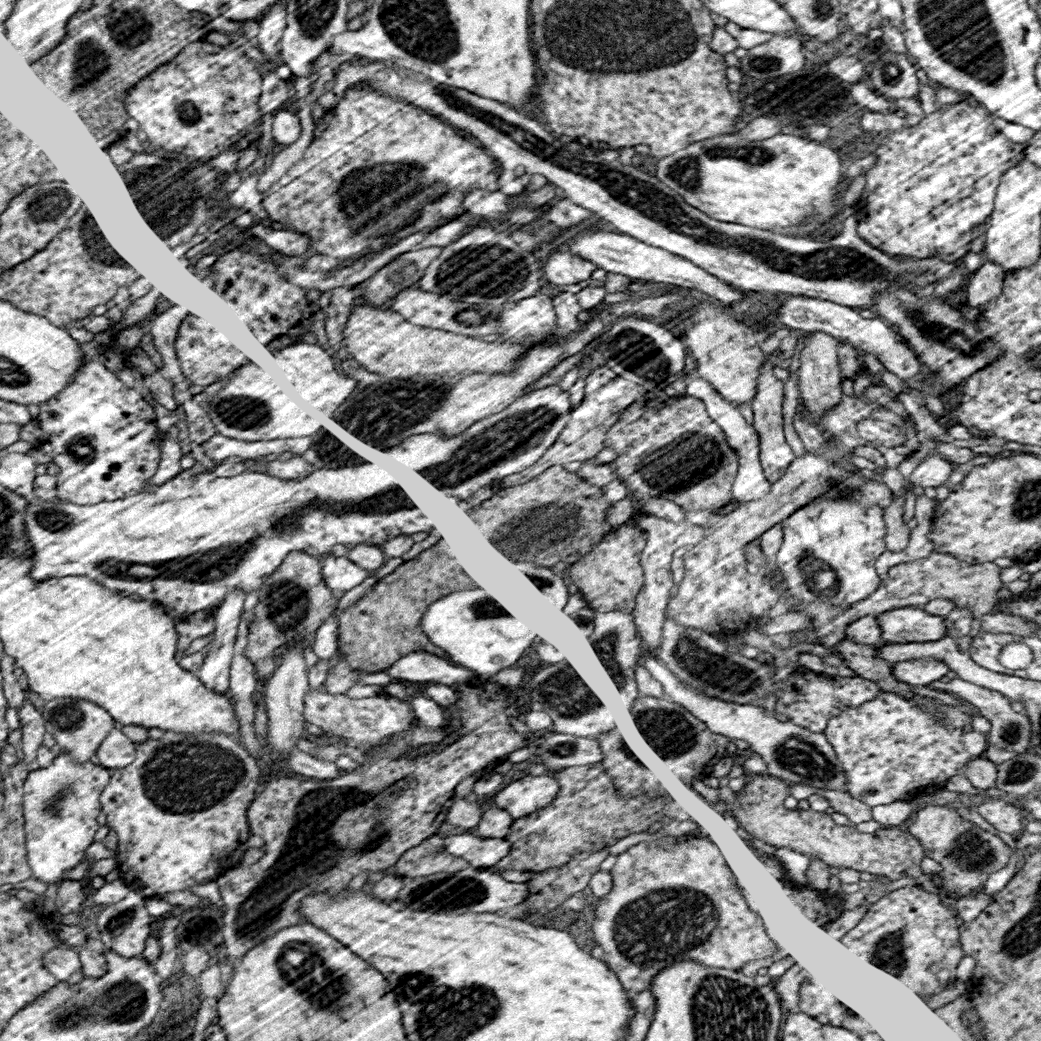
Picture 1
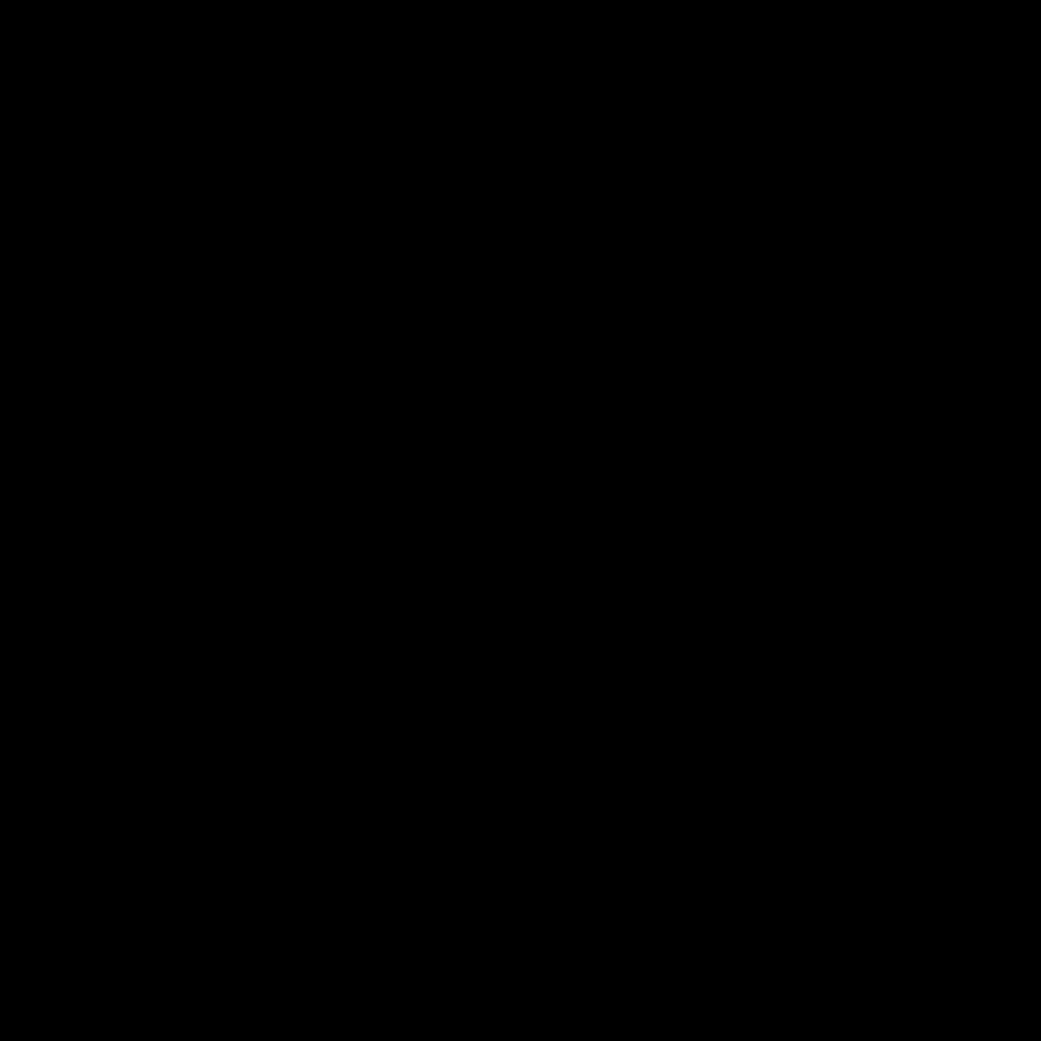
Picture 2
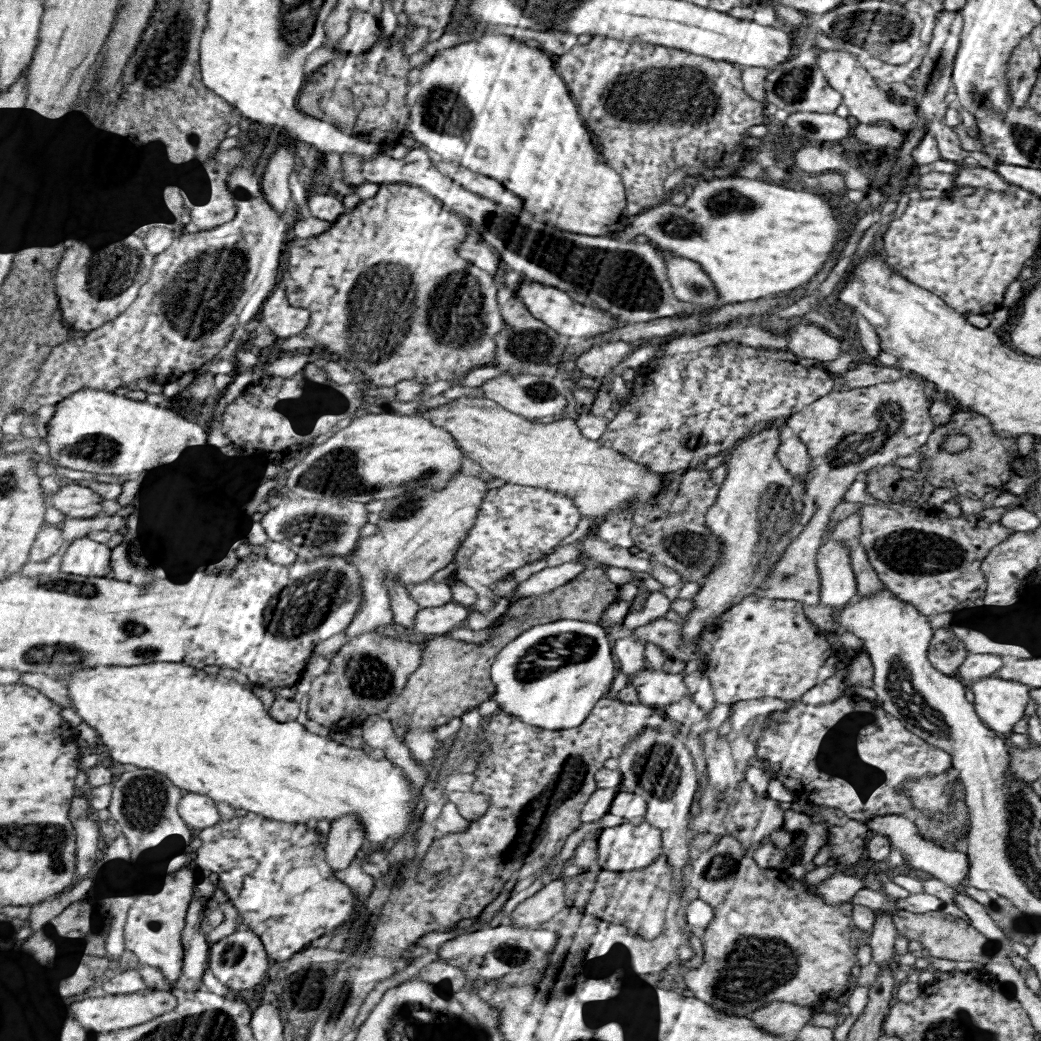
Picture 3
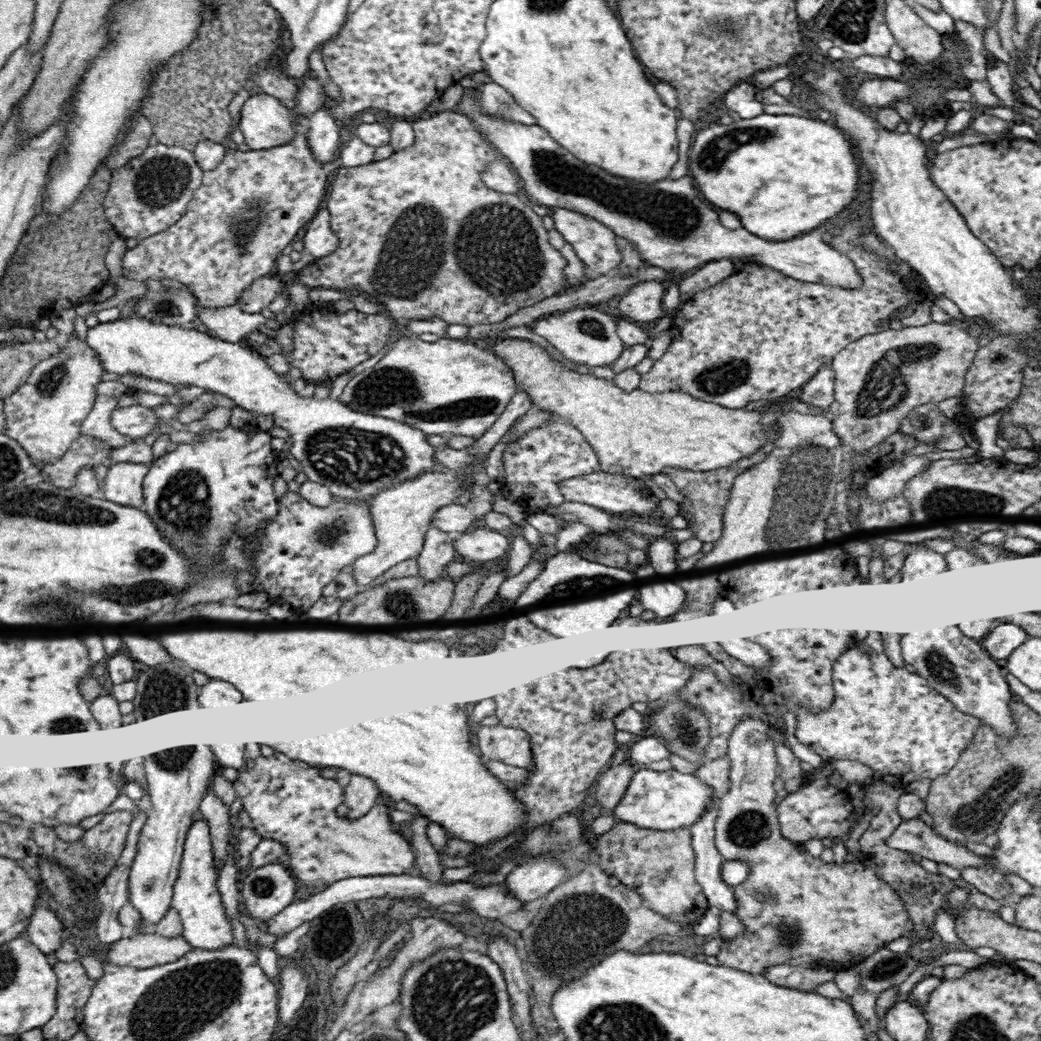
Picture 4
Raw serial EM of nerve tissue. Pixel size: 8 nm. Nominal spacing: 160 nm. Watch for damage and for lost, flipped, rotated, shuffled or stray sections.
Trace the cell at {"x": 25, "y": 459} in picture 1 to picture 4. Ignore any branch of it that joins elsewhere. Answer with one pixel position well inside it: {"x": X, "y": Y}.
{"x": 126, "y": 484}

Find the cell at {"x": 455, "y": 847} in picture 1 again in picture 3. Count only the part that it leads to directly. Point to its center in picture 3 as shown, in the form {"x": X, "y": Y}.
{"x": 540, "y": 908}

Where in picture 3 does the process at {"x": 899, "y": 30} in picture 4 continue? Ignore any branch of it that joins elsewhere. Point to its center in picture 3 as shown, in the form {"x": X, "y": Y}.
{"x": 866, "y": 102}

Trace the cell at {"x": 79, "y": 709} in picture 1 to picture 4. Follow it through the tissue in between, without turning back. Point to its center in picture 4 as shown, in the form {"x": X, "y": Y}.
{"x": 179, "y": 762}

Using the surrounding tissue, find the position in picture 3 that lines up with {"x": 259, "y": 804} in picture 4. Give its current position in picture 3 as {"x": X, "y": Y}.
{"x": 235, "y": 870}

